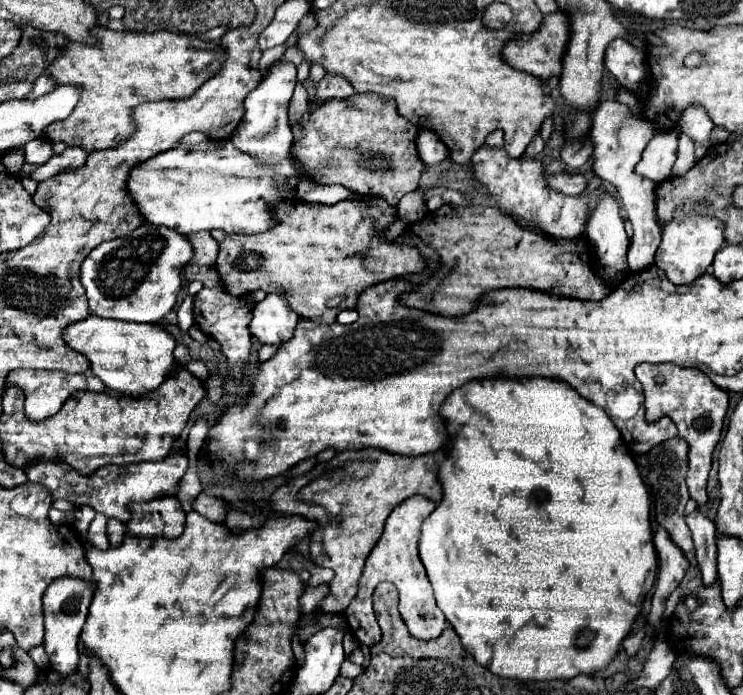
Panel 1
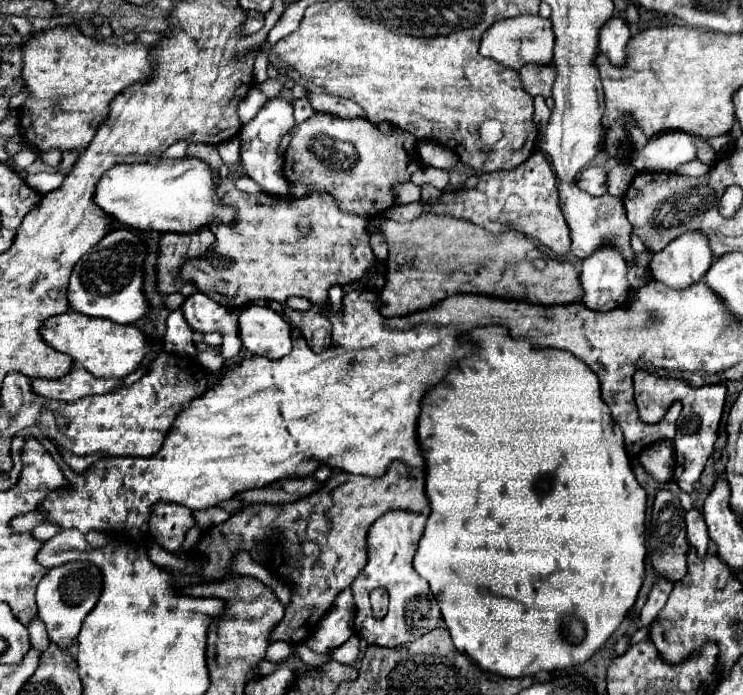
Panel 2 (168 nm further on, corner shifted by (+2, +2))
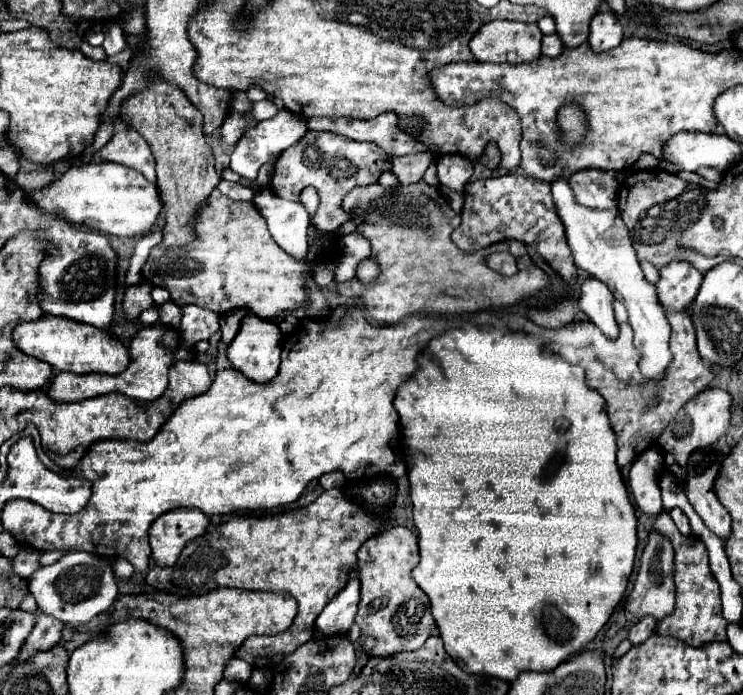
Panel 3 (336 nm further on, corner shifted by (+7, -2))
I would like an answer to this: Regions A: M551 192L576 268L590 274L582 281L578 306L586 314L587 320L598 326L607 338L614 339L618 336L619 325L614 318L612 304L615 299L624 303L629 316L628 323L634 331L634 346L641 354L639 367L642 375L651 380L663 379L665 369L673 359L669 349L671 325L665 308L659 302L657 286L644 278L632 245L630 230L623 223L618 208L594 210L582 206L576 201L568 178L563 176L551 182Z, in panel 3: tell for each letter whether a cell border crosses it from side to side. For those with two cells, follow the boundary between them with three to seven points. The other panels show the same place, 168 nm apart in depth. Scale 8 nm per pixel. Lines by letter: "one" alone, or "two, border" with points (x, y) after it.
A: two, border (590, 276), (599, 278), (615, 298)

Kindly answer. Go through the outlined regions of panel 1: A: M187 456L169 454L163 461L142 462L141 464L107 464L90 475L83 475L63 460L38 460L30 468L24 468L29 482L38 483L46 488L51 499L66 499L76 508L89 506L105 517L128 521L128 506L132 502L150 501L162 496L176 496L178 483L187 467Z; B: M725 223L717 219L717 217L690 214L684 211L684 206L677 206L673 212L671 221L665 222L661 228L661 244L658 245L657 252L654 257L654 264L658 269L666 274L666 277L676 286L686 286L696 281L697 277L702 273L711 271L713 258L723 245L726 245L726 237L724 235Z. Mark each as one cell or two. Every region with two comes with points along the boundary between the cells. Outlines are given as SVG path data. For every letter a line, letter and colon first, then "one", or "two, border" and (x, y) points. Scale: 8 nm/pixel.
A: one
B: one

